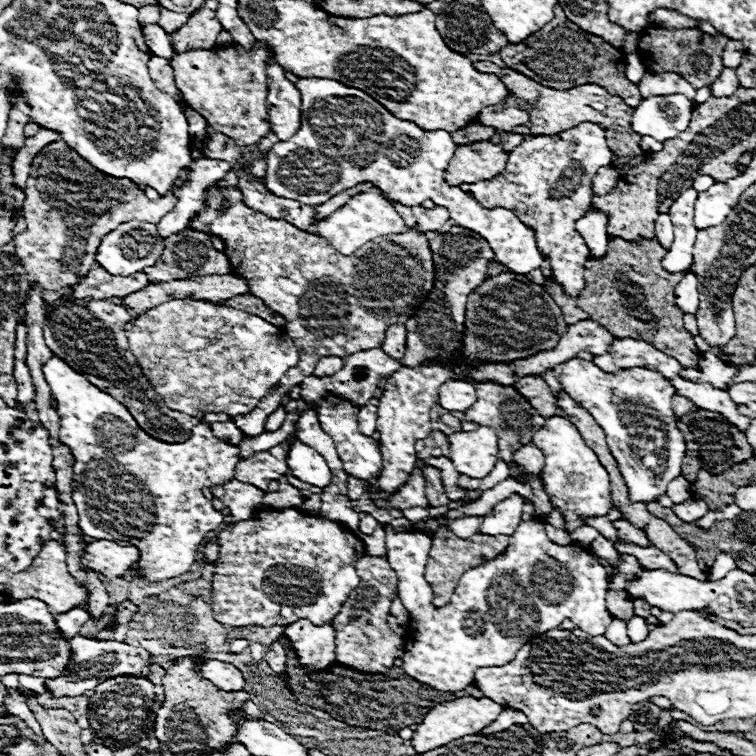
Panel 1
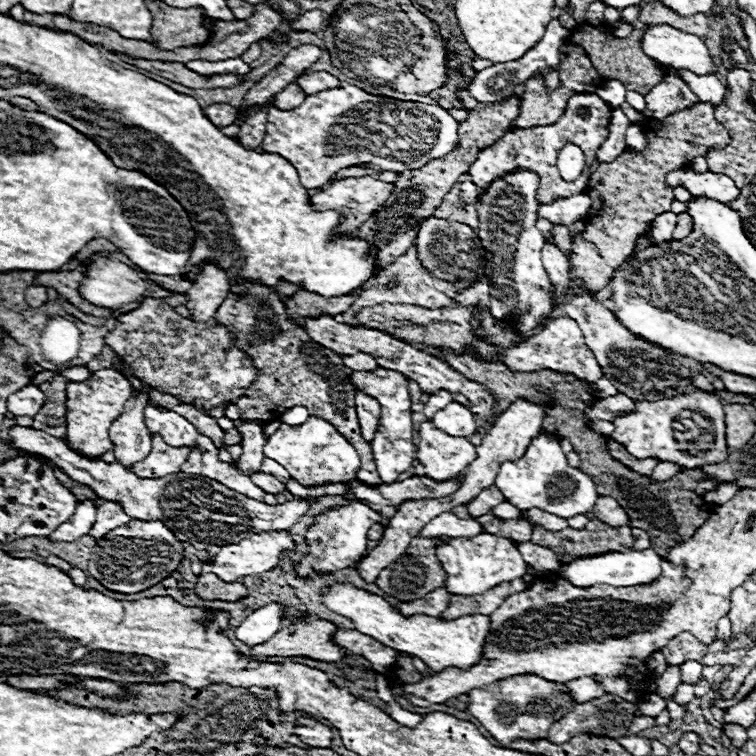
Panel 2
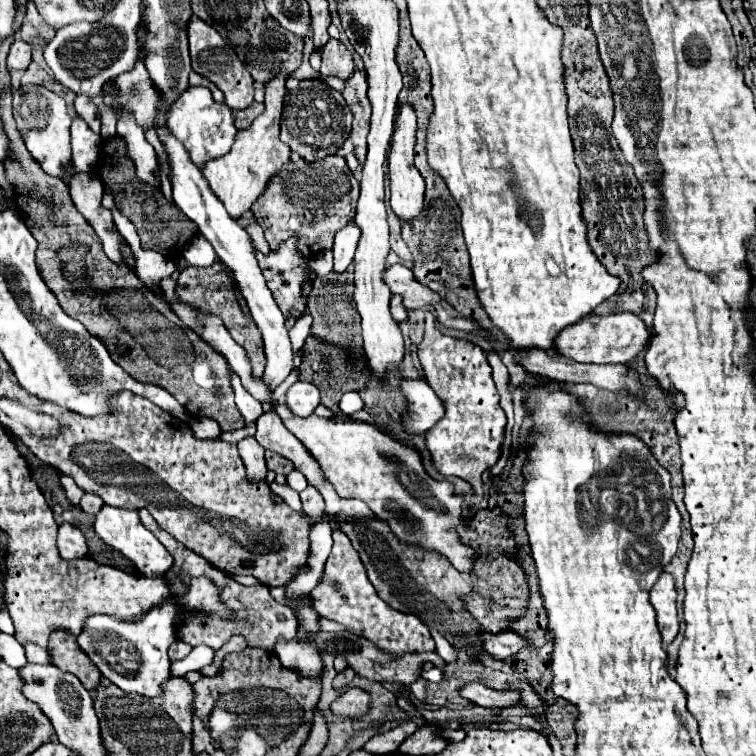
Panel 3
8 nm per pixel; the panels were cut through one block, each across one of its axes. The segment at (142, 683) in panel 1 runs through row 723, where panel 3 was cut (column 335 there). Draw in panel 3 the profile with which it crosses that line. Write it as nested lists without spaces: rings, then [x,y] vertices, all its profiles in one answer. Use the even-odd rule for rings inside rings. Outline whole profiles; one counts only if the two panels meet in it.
[[[302,80],[300,84],[296,90],[290,90],[286,94],[282,124],[280,124],[282,126],[280,140],[288,144],[292,152],[298,152],[304,160],[314,162],[318,158],[336,154],[338,148],[346,142],[352,130],[352,112],[342,94],[330,88],[326,82]]]

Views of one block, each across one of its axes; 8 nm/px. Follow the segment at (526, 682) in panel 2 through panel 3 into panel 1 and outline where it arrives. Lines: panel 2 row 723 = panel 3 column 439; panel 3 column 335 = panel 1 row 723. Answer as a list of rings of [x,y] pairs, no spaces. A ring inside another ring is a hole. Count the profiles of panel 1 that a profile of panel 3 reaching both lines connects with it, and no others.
[[[464,696],[464,698],[456,698],[452,702],[442,702],[442,704],[436,704],[428,714],[426,718],[418,724],[418,728],[414,730],[414,738],[410,740],[414,750],[418,754],[424,754],[428,750],[434,750],[434,748],[440,748],[456,738],[462,738],[462,736],[470,736],[470,734],[476,734],[478,730],[482,730],[486,724],[494,722],[496,716],[502,712],[504,708],[500,708],[500,704],[488,700],[488,698],[472,698],[472,696]]]

